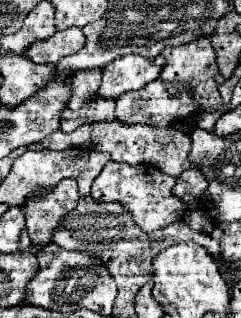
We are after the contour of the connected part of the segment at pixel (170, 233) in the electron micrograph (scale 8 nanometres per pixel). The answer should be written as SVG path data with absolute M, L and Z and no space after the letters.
M91 196L79 198L79 204L75 210L67 212L61 218L59 230L55 230L51 242L65 248L65 250L79 250L85 254L95 254L95 258L103 260L103 266L107 268L125 268L125 292L137 292L139 282L141 286L147 282L147 276L151 280L151 260L165 248L177 244L177 242L197 242L203 248L207 248L209 254L219 256L219 242L215 242L209 234L195 232L189 226L185 226L181 220L173 222L171 226L163 228L163 240L155 240L153 234L147 234L135 226L135 220L131 218L129 210L125 210L119 202L95 202Z

